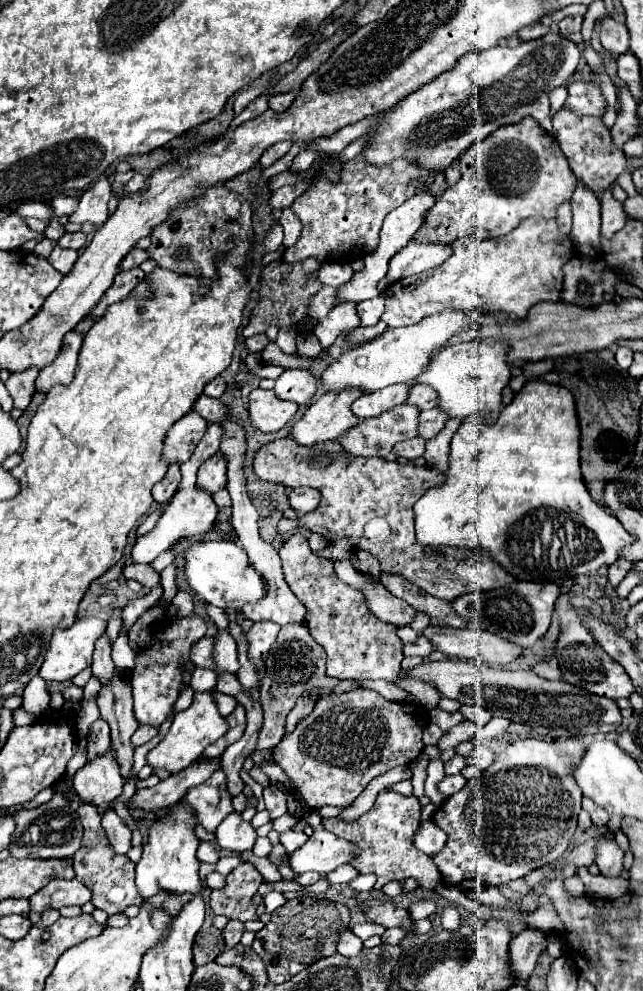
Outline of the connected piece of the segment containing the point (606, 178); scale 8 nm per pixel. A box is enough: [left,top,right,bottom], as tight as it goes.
[553,110,625,196]

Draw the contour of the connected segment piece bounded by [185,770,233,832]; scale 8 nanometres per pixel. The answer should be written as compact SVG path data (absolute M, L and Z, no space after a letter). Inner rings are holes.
M223 770L213 772L207 782L193 786L185 798L199 816L199 824L209 832L213 832L215 826L219 826L219 822L223 822L223 818L233 812L231 794L227 794L227 778Z

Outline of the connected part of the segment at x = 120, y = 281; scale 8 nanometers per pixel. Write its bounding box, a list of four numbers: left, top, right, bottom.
[91,268,145,318]

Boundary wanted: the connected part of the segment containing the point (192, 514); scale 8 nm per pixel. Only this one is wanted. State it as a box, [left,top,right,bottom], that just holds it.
[131,424,221,564]

